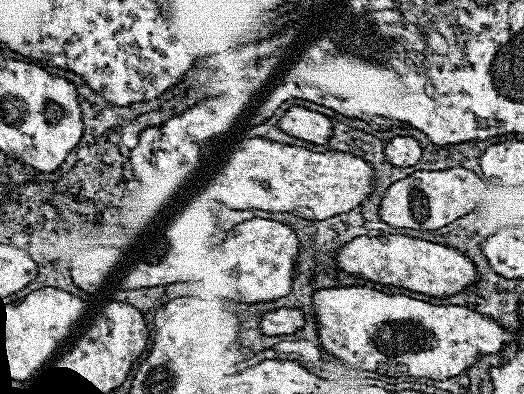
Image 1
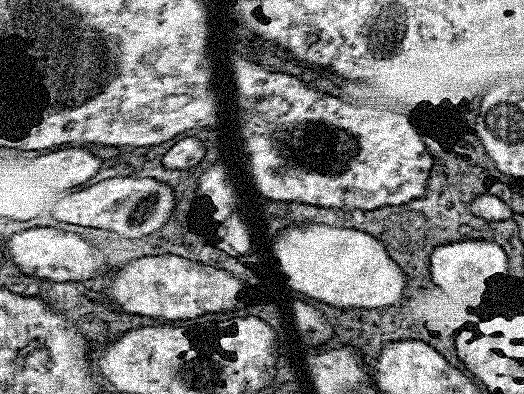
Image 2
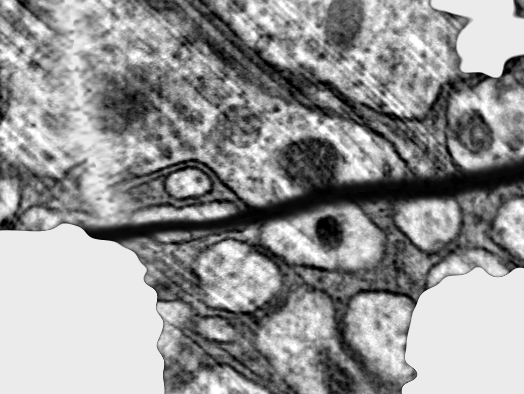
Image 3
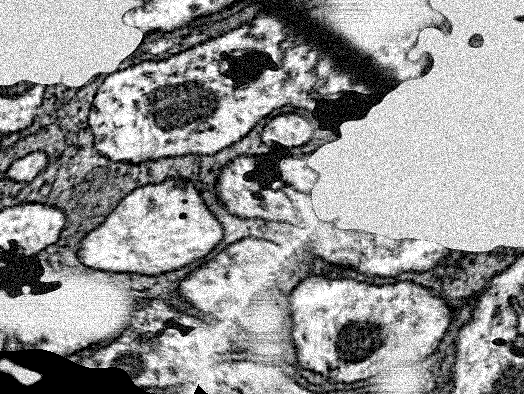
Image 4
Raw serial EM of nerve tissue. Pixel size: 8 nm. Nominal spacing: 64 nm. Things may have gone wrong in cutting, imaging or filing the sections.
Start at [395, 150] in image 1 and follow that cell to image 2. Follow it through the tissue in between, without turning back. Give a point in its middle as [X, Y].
[187, 152]

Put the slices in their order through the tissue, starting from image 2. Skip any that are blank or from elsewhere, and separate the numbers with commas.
2, 4, 3, 1

